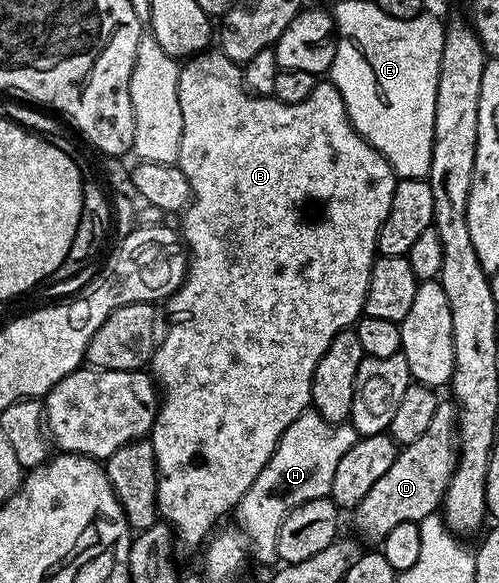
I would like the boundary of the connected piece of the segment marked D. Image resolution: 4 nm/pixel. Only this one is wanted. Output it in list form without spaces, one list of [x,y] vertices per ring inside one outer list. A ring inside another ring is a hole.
[[[450,399],[439,400],[436,415],[432,415],[432,427],[428,427],[428,431],[424,431],[424,435],[420,435],[420,439],[416,439],[416,443],[405,446],[399,452],[396,463],[392,463],[392,467],[388,467],[387,473],[373,485],[372,491],[368,491],[368,495],[364,495],[364,499],[360,499],[360,503],[354,506],[352,516],[354,516],[354,525],[358,528],[360,536],[367,537],[374,543],[381,542],[382,538],[388,535],[388,531],[392,531],[392,527],[398,526],[399,523],[422,521],[441,506],[442,496],[446,493],[448,483],[454,474],[454,467],[458,463],[457,424],[458,411],[455,402]]]

